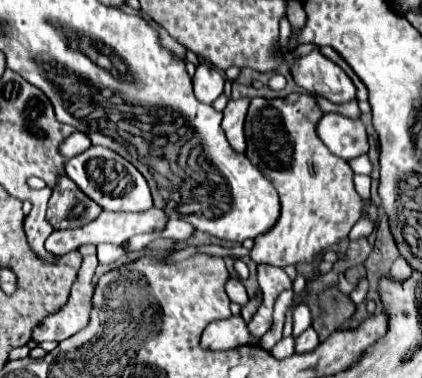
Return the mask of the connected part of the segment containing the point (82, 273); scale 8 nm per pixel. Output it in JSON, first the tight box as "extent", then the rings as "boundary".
{"extent":[33,255,97,341],"boundary":[[[89,255],[83,257],[83,265],[79,269],[77,281],[73,283],[71,295],[67,305],[57,311],[55,315],[47,315],[39,327],[35,327],[33,341],[65,341],[77,331],[81,331],[89,323],[89,313],[91,313],[91,297],[95,291],[93,283],[93,273],[97,269],[97,257]]]}

